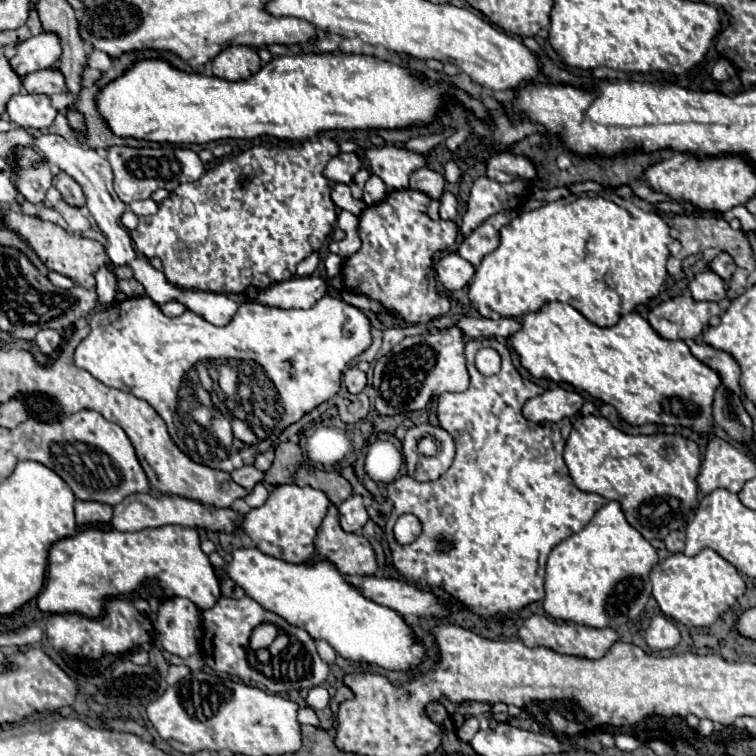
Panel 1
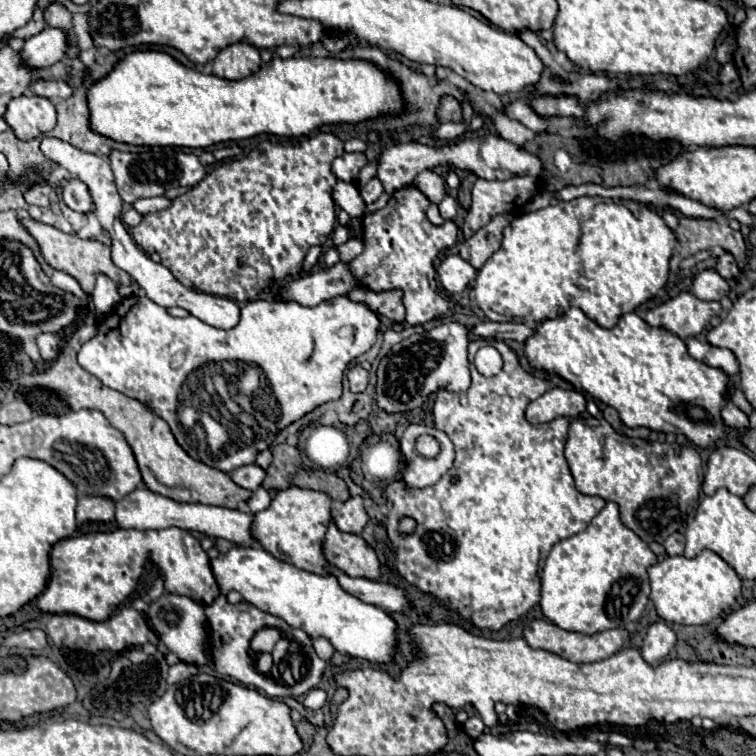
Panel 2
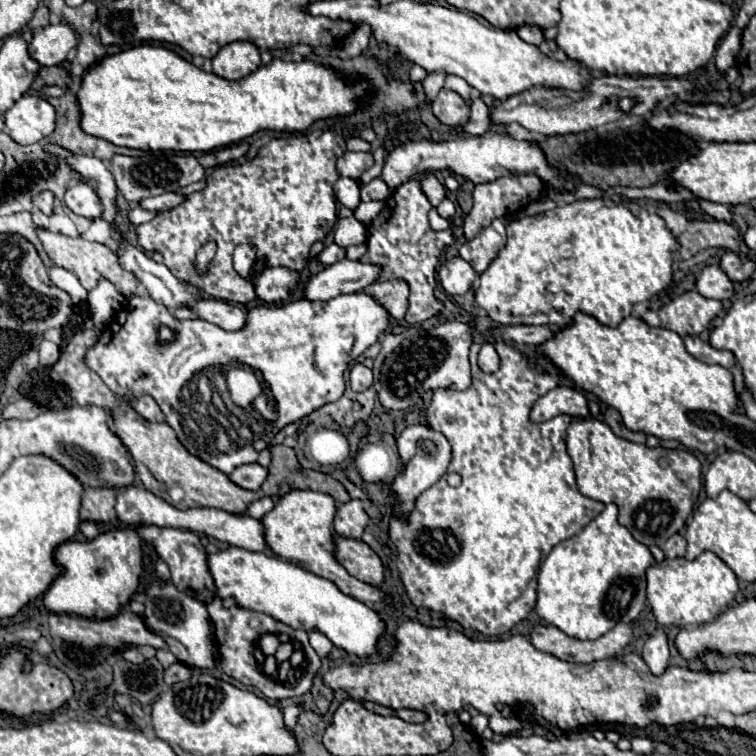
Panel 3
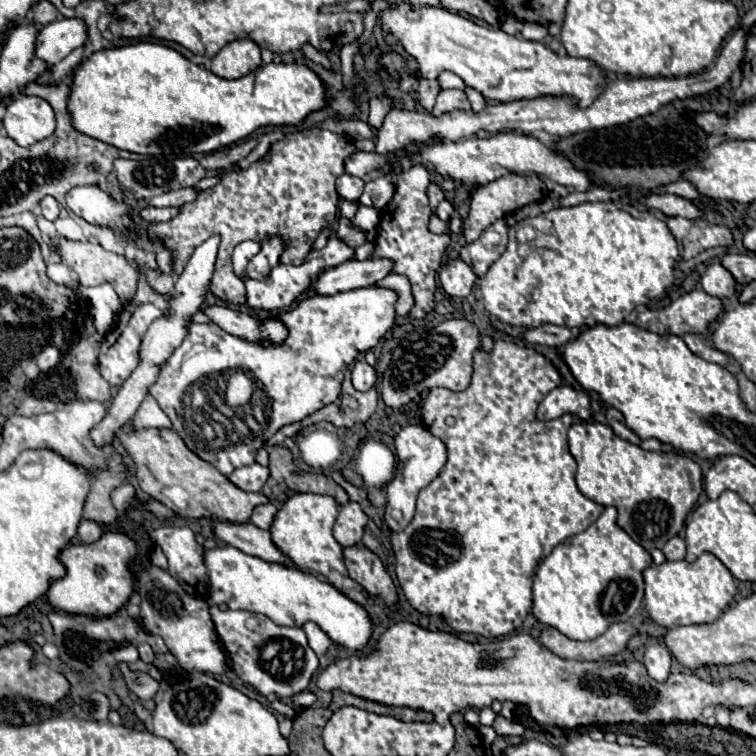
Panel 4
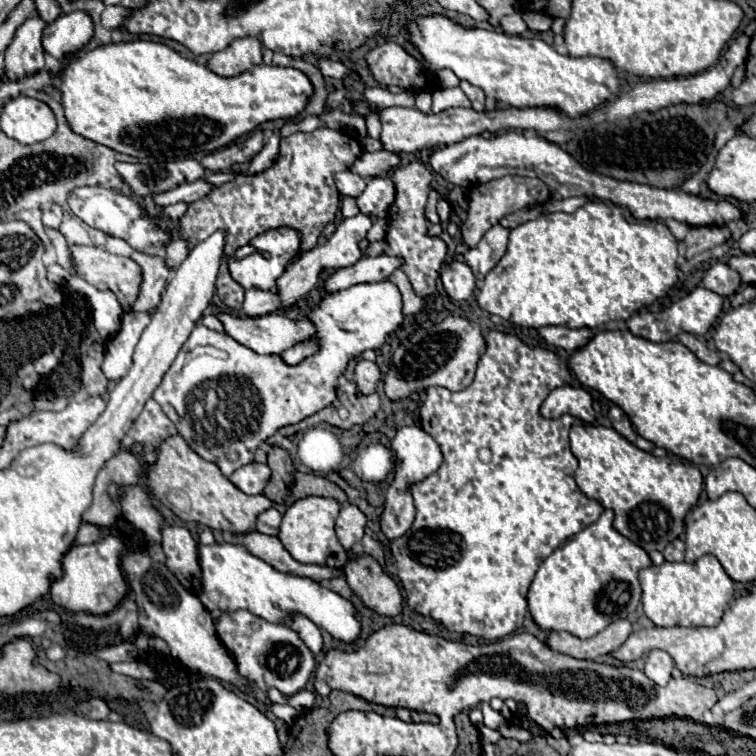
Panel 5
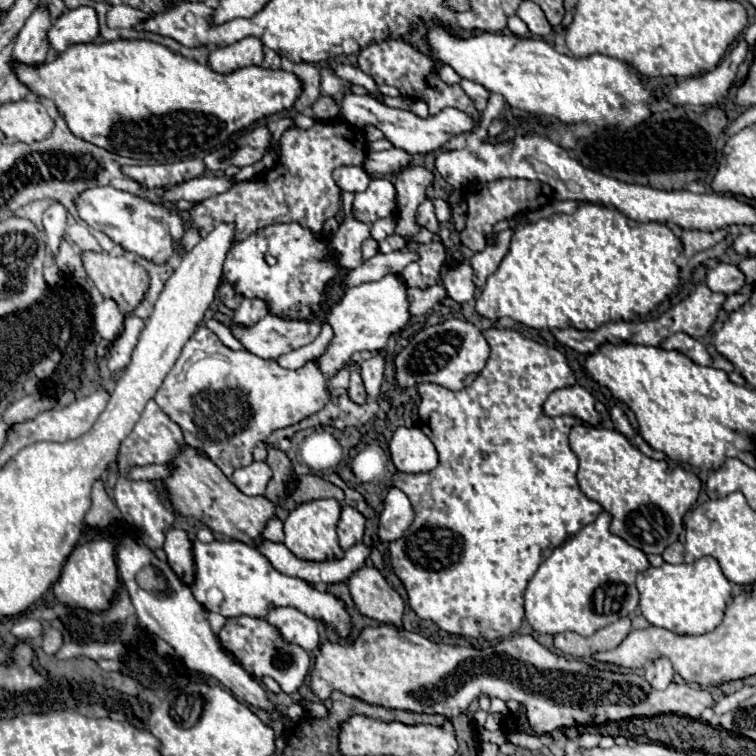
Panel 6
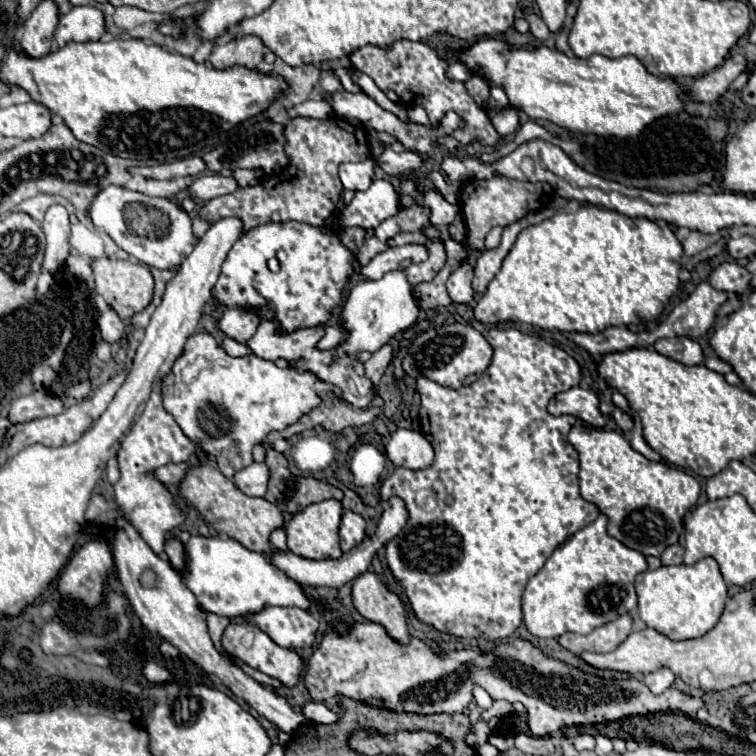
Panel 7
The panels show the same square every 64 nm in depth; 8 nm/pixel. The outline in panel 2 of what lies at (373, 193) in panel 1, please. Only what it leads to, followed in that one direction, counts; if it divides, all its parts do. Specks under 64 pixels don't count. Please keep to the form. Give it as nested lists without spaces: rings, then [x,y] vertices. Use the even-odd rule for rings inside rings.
[[[372,178],[362,190],[360,190],[360,196],[364,198],[364,202],[366,204],[370,204],[370,202],[374,202],[378,196],[382,196],[384,194],[384,186],[380,184],[380,180],[378,178]]]

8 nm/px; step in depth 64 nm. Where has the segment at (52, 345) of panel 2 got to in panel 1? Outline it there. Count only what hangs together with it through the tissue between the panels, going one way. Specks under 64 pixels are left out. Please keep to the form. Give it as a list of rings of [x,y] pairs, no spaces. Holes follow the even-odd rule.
[[[40,330],[36,334],[36,344],[42,354],[52,354],[60,344],[60,334],[56,330]]]

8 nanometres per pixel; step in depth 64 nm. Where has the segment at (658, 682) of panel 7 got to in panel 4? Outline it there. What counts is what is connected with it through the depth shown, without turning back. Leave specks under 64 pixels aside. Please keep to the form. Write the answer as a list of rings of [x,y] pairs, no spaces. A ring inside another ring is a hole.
[[[648,644],[646,654],[644,654],[644,666],[648,670],[648,676],[652,676],[656,682],[664,684],[670,674],[670,664],[672,656],[664,644]]]

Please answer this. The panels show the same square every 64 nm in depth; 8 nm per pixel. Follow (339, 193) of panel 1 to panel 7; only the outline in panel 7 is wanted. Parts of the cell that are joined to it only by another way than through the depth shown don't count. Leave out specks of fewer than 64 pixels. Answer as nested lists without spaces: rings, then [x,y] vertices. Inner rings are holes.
[[[366,158],[362,162],[354,164],[342,164],[340,166],[340,180],[346,190],[366,190],[374,178],[376,164],[372,158]]]

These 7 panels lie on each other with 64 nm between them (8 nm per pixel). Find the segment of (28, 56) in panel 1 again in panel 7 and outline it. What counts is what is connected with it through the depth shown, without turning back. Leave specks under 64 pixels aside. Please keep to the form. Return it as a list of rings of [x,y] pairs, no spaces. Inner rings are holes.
[[[74,6],[68,14],[60,16],[60,24],[56,28],[58,46],[64,46],[66,42],[100,40],[104,34],[104,14],[92,6]]]

